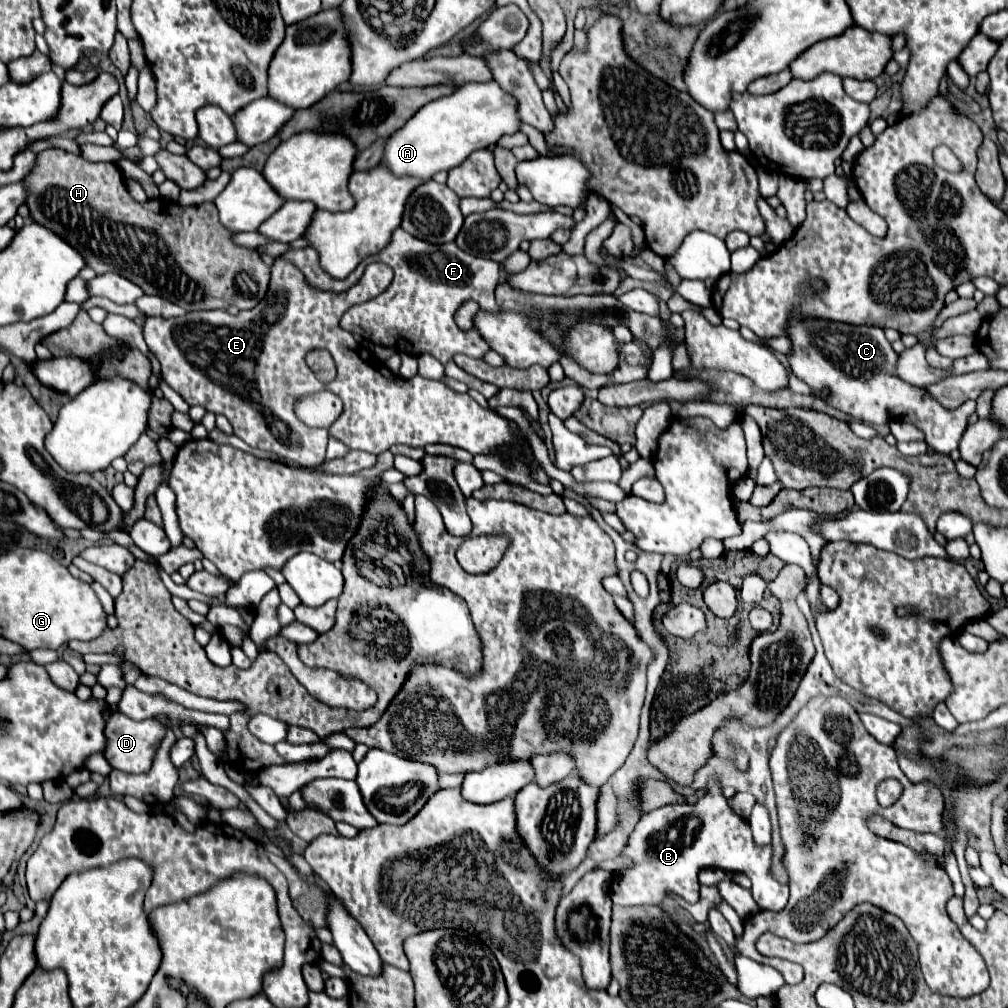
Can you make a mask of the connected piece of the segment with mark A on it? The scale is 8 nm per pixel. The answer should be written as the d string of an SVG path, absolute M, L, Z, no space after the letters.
M494 80L470 82L460 86L454 94L422 106L406 126L386 142L382 164L390 166L394 174L410 174L426 180L440 170L460 166L472 152L492 148L502 136L516 134L518 130L520 116L516 98L504 92Z

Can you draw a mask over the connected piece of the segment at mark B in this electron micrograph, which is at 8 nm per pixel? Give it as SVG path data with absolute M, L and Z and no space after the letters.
M714 776L708 780L704 796L694 804L668 804L648 812L632 832L624 854L634 860L634 868L618 872L614 878L612 902L618 906L660 904L668 892L696 902L698 872L704 868L746 874L752 880L752 896L760 910L780 912L790 896L788 884L780 884L772 876L772 846L754 844L750 824L730 810Z

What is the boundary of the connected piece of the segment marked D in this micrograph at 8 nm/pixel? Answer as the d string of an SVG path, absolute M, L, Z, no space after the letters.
M114 712L106 724L106 752L104 758L108 760L108 764L116 770L122 772L144 772L150 770L150 762L152 756L160 744L160 740L164 738L164 726L152 718L148 720L130 720L128 716Z

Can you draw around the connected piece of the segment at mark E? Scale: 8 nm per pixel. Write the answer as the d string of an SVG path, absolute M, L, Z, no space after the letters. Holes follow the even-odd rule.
M282 256L274 258L270 270L266 298L252 310L244 310L236 316L226 310L208 310L188 312L168 320L146 320L144 340L158 358L166 384L190 406L202 406L212 414L224 414L234 434L248 446L290 458L302 466L324 462L330 434L350 450L364 450L370 454L382 454L394 444L424 448L440 442L464 448L470 454L494 454L508 462L512 454L502 452L502 446L508 446L528 468L532 480L550 484L550 476L536 456L526 456L524 452L524 444L530 444L528 436L520 428L516 432L508 418L482 408L468 394L452 392L440 380L422 376L404 380L392 374L372 350L360 346L350 332L340 328L340 318L350 306L366 302L390 286L390 266L382 262L370 264L358 284L342 294L310 290L302 272L290 266ZM316 348L324 348L334 356L338 374L330 384L320 384L306 366L306 354ZM318 390L330 390L344 400L344 412L330 430L308 428L296 420L292 410L298 396ZM280 422L288 430L280 430Z

